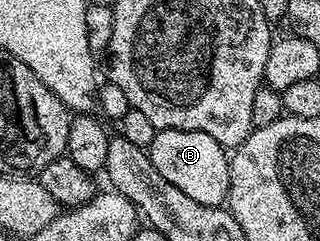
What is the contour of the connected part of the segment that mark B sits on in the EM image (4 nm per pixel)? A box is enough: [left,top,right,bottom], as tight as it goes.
[150,131,230,207]

